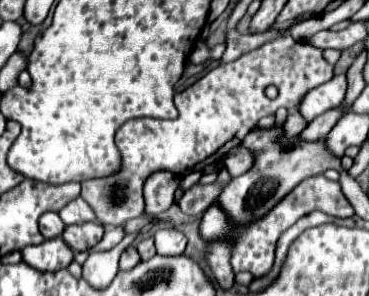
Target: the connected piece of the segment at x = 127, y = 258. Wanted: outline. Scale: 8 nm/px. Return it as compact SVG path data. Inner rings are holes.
M128 246L128 250L120 258L120 270L132 270L132 266L136 266L138 262L140 262L138 250L132 248L132 246Z

